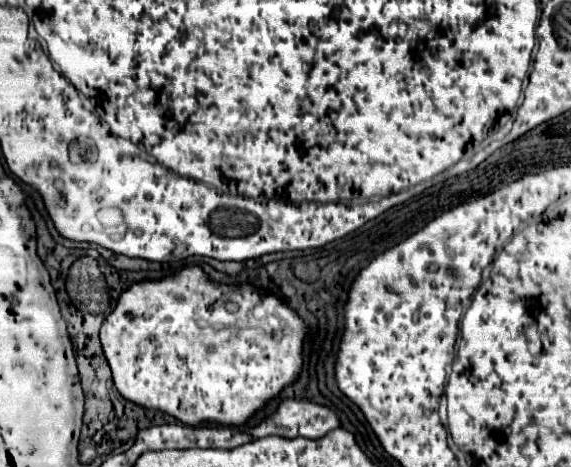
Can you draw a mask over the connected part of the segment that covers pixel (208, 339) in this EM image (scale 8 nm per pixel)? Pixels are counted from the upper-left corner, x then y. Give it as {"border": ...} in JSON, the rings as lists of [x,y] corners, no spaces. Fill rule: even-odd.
{"border":[[[193,266],[193,268],[185,268],[185,270],[177,272],[175,276],[167,276],[163,280],[157,280],[157,282],[133,284],[129,290],[125,290],[121,294],[115,310],[105,318],[105,322],[101,326],[101,344],[103,344],[105,358],[107,358],[107,362],[111,366],[111,372],[113,372],[115,388],[127,400],[131,400],[131,402],[135,402],[143,408],[163,410],[163,412],[175,416],[179,422],[189,424],[189,426],[197,426],[197,424],[203,424],[203,422],[215,422],[215,424],[223,424],[223,426],[241,426],[259,408],[263,408],[269,398],[277,396],[287,384],[297,380],[297,376],[301,372],[301,348],[303,348],[305,334],[307,334],[307,326],[303,324],[303,320],[285,302],[281,302],[277,296],[263,294],[259,288],[249,286],[249,284],[243,284],[243,286],[213,284],[203,274],[201,268]]]}

